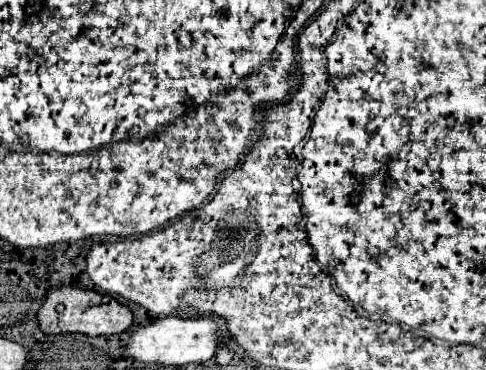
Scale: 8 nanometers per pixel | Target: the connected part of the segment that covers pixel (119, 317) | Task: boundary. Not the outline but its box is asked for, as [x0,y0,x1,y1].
[37,286,133,336]

